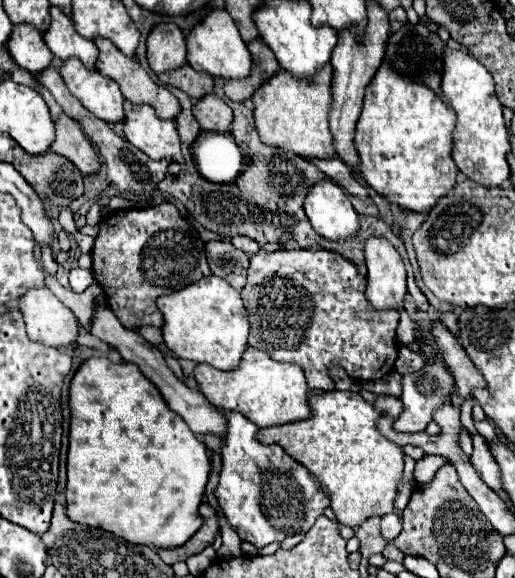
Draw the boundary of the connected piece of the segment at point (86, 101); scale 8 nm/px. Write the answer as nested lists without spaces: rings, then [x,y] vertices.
[[[69,58],[59,68],[69,92],[105,122],[121,122],[123,114],[123,96],[115,80],[99,74],[97,70],[87,70],[77,58]]]

